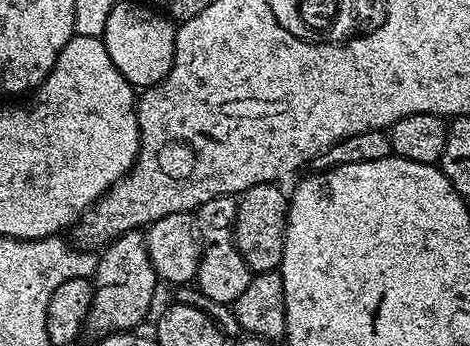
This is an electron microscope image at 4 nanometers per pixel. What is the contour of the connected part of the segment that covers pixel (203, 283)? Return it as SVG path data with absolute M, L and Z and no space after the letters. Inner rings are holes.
M232 195L215 197L199 208L199 242L201 260L197 270L195 286L213 301L231 305L251 285L254 272L249 270L247 261L239 253L233 240L233 216L237 213L237 199Z

